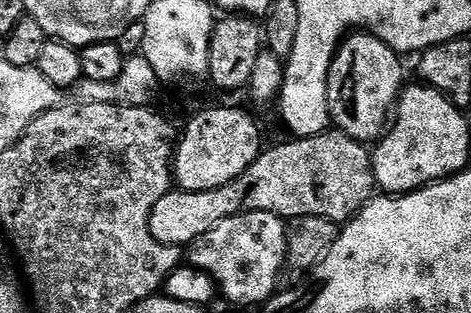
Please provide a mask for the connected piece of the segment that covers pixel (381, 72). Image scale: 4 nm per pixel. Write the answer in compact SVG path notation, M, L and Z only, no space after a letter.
M366 30L347 35L328 74L328 110L333 127L354 140L374 142L387 131L392 109L402 95L402 64L399 53Z

